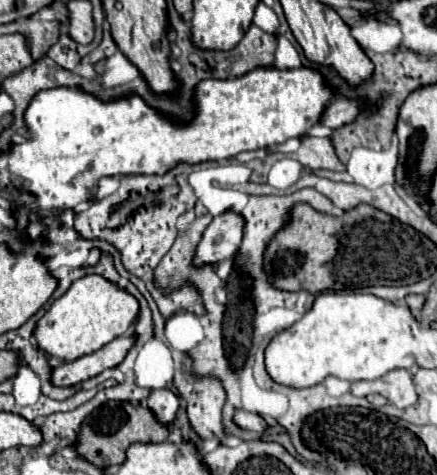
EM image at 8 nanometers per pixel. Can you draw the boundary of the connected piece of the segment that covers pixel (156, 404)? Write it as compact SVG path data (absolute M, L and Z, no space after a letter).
M159 388L151 392L151 396L147 398L147 406L151 408L151 412L155 412L155 418L159 422L171 424L179 408L179 398L169 388Z

